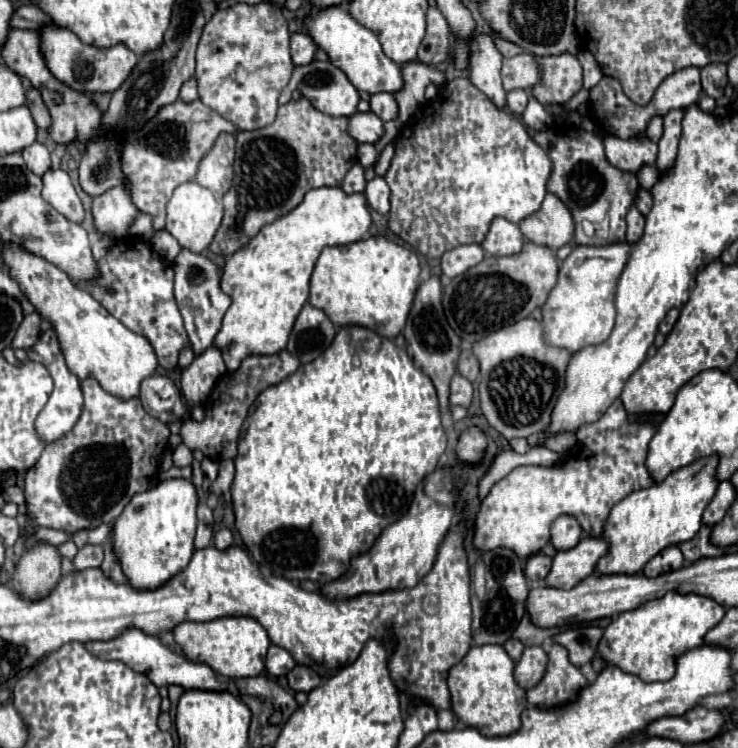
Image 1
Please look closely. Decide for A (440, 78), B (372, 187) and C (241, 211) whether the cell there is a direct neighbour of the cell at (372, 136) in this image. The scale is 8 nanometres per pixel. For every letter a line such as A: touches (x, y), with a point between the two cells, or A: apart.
A: touches (383, 134)
B: apart
C: touches (349, 132)

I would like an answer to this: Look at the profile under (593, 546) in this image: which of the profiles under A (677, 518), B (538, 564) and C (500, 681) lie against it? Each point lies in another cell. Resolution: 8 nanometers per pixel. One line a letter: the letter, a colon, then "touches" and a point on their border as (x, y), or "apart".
A: touches (605, 554)
B: touches (549, 571)
C: apart

